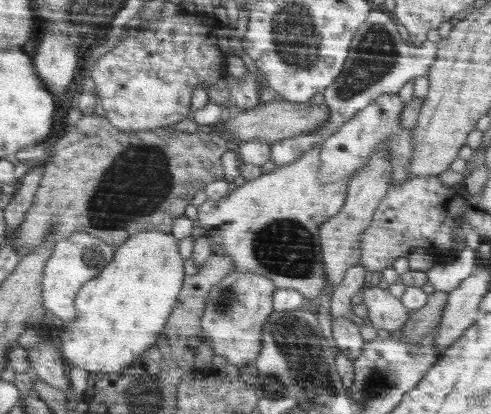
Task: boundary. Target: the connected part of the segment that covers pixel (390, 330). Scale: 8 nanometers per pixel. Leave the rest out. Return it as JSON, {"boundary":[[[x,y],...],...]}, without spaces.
{"boundary":[[[364,289],[363,294],[360,292],[357,295],[356,301],[368,307],[373,331],[378,330],[381,334],[393,335],[396,331],[402,330],[409,318],[409,313],[400,300],[388,294],[386,290]]]}

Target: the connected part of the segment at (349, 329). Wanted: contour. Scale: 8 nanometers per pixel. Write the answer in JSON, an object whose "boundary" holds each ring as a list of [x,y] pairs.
{"boundary":[[[334,317],[332,335],[336,341],[339,352],[344,354],[348,360],[354,362],[362,353],[362,346],[367,339],[367,332],[361,322],[354,322],[346,317]]]}

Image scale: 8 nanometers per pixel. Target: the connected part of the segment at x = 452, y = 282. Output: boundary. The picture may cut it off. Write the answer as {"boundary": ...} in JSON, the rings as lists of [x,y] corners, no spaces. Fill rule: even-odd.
{"boundary":[[[466,246],[456,259],[436,262],[427,272],[427,280],[436,291],[445,293],[455,290],[475,270],[475,251]]]}

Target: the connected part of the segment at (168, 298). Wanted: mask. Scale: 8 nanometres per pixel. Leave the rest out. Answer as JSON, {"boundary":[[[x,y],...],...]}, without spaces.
{"boundary":[[[156,227],[132,236],[120,247],[116,260],[104,273],[80,292],[77,307],[81,314],[67,322],[61,338],[68,366],[104,375],[132,367],[130,364],[136,362],[140,354],[157,345],[188,278],[180,239]]]}

